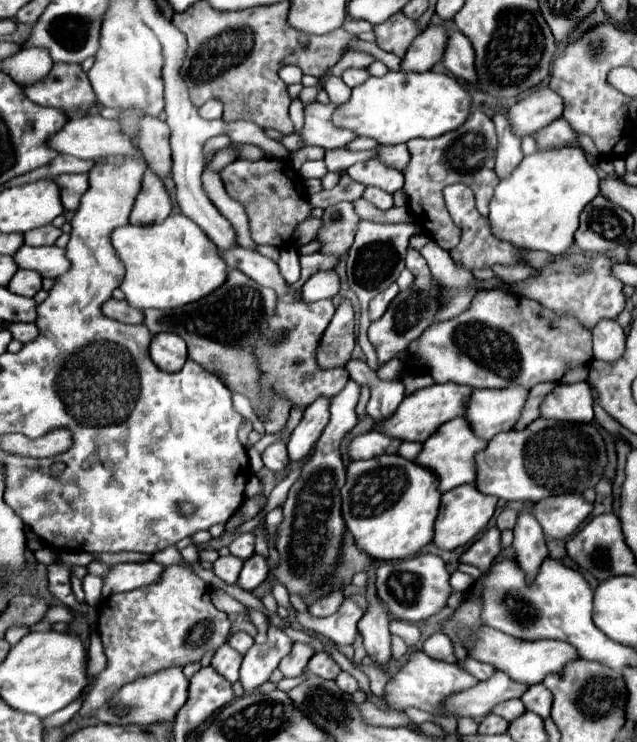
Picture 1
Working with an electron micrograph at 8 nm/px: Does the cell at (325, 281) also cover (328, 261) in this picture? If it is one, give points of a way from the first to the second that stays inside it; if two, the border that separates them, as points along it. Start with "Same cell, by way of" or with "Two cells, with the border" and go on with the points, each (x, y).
Two cells, with the border (297, 295), (301, 292), (302, 286), (314, 274), (316, 274), (316, 272), (328, 271), (334, 268)

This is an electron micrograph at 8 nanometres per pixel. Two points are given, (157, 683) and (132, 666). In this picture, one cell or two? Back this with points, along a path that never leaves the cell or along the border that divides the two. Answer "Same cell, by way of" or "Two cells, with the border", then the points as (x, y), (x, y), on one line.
Two cells, with the border (95, 717), (96, 712), (105, 703), (108, 703), (126, 684), (134, 682), (138, 678), (151, 676), (156, 672), (160, 672), (160, 670), (183, 667)

